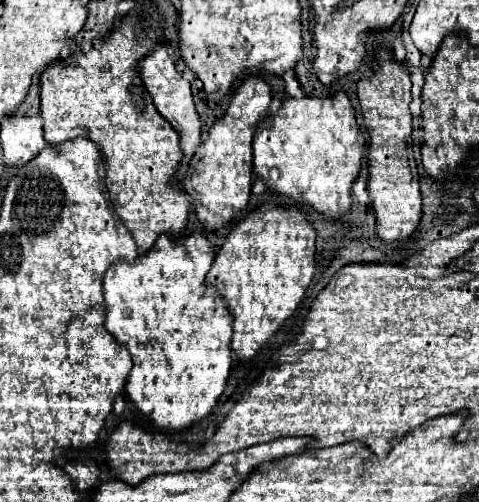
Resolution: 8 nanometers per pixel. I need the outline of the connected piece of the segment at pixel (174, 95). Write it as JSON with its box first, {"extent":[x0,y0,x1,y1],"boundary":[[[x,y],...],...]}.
{"extent":[140,48,200,180],"boundary":[[[160,48],[156,52],[152,52],[150,56],[146,56],[140,64],[140,76],[154,100],[154,106],[156,110],[172,124],[172,128],[178,132],[180,136],[180,146],[184,150],[184,158],[182,158],[182,164],[180,164],[180,170],[176,172],[176,180],[182,180],[184,178],[184,172],[186,172],[186,166],[190,162],[190,158],[194,156],[198,144],[200,144],[200,118],[198,118],[198,112],[194,108],[194,100],[192,100],[192,90],[190,90],[190,82],[186,82],[180,72],[174,68],[174,62],[170,60],[166,48]]]}

